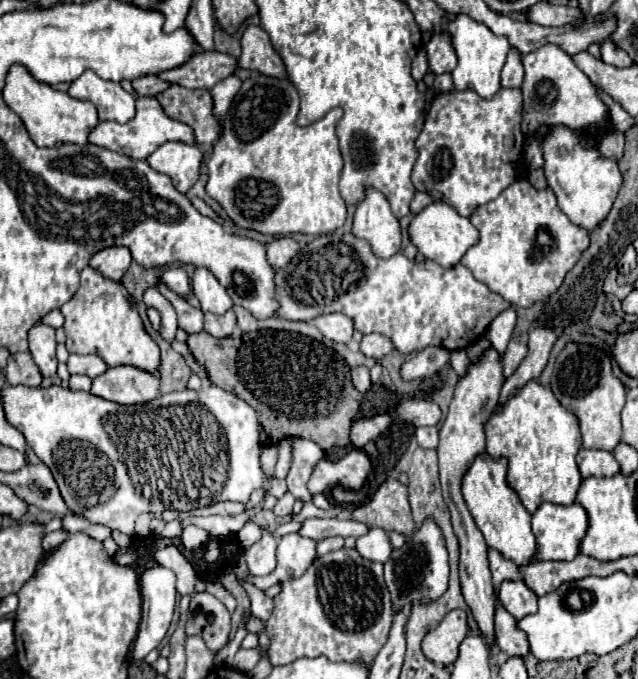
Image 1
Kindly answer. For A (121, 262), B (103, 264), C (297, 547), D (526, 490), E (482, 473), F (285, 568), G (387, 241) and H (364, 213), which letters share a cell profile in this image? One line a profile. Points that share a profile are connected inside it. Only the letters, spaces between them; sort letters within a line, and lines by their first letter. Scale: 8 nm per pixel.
A B
C F
D
E
G H

